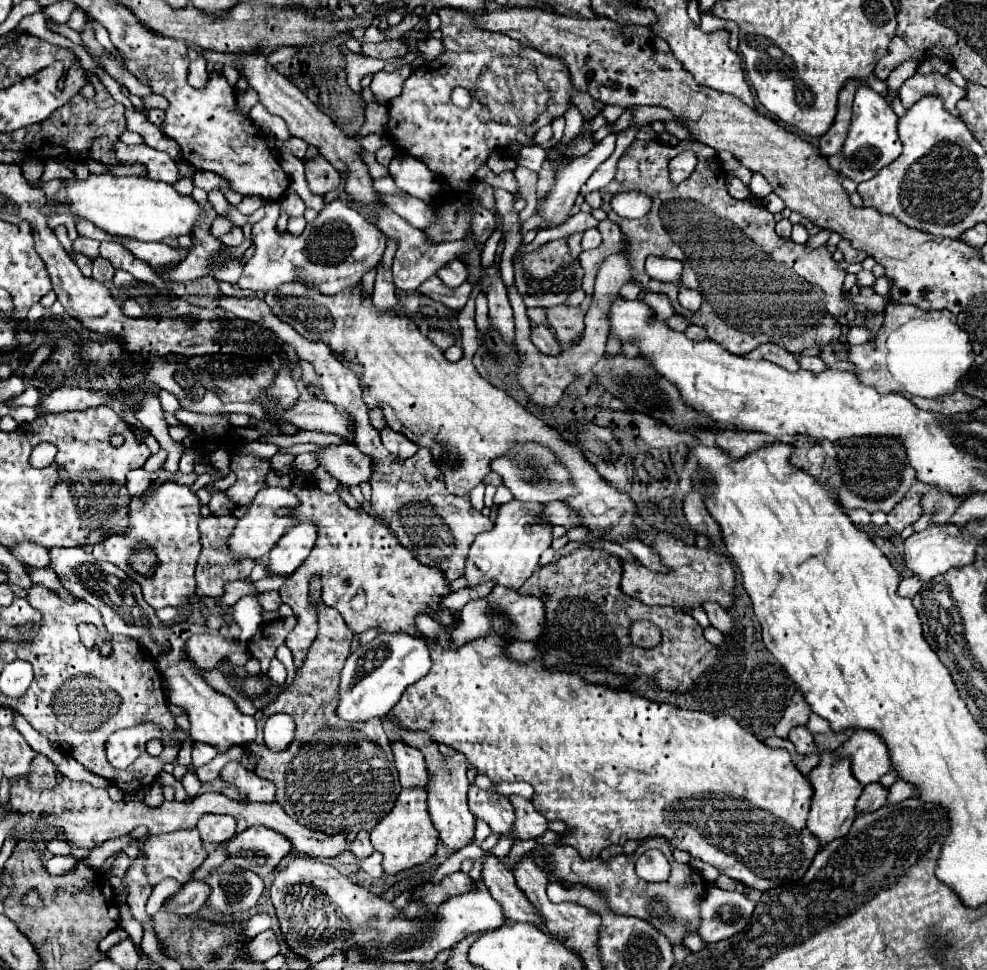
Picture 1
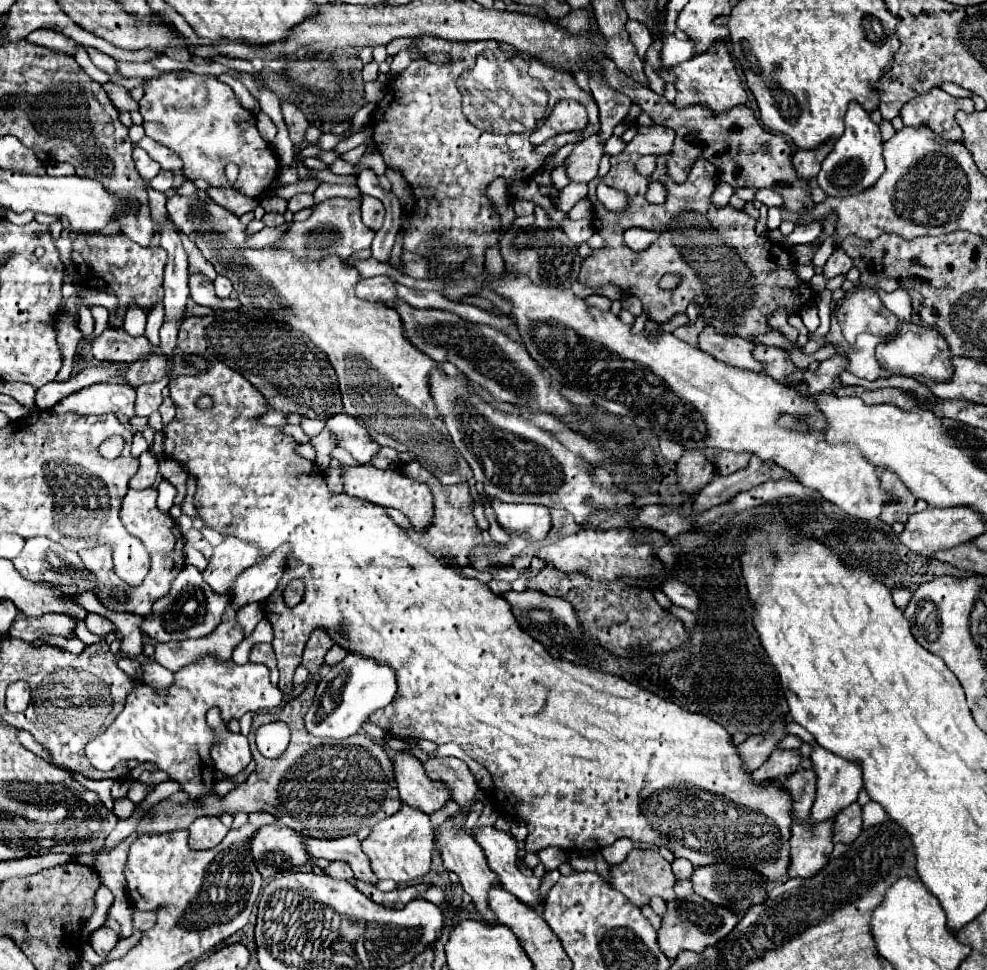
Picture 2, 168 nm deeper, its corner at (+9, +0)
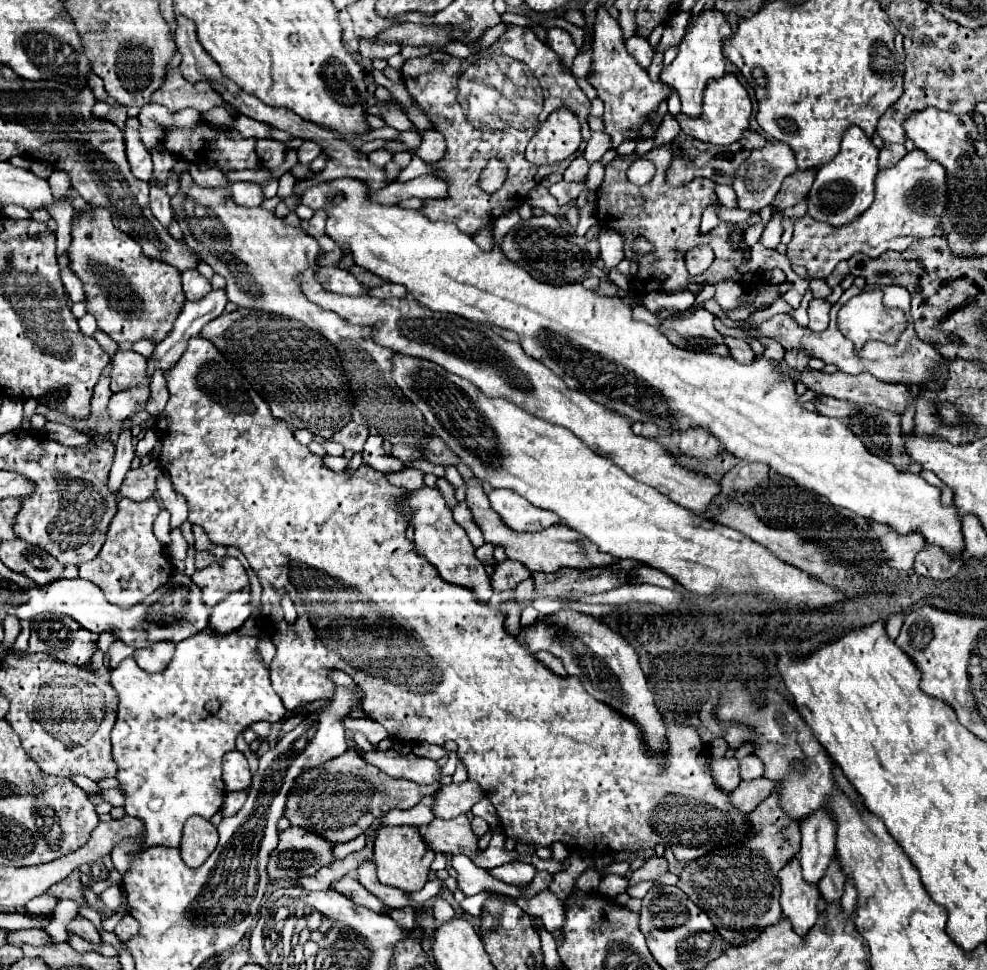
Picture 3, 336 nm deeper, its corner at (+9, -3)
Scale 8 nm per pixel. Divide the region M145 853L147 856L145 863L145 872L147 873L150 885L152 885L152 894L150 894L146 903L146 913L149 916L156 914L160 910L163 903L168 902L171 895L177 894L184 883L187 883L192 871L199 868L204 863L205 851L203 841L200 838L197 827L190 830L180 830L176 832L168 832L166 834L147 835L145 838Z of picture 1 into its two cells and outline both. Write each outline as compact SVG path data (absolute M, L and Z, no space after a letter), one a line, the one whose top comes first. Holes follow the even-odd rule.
M197 827L166 834L147 835L145 838L145 853L147 856L145 872L152 887L165 880L165 878L174 878L178 882L187 883L192 871L198 869L205 860L203 841Z
M165 878L165 880L160 881L156 886L153 886L152 894L146 903L146 913L149 916L156 914L163 903L168 902L169 897L177 894L183 887L184 883L178 882L174 878Z

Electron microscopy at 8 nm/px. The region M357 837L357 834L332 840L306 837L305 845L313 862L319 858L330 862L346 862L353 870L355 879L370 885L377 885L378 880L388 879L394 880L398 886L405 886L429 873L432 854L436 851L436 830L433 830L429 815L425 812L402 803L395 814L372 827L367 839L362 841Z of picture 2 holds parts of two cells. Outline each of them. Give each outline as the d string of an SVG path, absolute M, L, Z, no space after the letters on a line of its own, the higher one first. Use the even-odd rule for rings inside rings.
M402 803L395 814L372 827L371 834L362 841L362 849L378 880L394 880L398 886L405 886L429 873L432 854L436 851L435 837L436 830L430 824L429 815Z
M357 834L332 840L306 837L305 845L313 862L319 858L346 862L353 870L355 879L377 885L377 875L371 869L369 857L363 852L362 840L357 837Z

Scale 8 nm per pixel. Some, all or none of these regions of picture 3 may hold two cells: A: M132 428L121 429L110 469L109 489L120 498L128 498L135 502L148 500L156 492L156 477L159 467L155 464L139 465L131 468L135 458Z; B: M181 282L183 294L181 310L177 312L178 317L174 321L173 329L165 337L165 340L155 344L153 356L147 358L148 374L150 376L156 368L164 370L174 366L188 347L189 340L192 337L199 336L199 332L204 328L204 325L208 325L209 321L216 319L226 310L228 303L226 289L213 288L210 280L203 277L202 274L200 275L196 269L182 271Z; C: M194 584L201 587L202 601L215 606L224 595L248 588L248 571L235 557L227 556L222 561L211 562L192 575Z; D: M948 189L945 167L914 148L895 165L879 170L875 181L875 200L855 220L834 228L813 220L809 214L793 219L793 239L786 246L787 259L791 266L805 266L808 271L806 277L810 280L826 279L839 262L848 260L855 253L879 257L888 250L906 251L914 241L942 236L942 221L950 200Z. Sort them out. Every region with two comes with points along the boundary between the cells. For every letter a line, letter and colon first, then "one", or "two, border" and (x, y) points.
A: two, border (132, 468), (124, 475), (120, 482), (118, 493)
B: two, border (213, 288), (197, 300), (183, 301)
C: one
D: one

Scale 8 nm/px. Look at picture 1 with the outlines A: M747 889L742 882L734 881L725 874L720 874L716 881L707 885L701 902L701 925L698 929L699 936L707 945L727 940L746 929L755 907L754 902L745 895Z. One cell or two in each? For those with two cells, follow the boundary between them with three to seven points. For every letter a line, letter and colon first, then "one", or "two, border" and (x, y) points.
A: two, border (712, 884), (726, 890), (737, 890), (745, 893)

